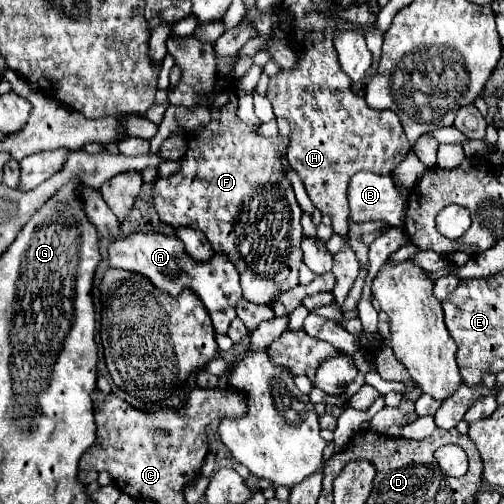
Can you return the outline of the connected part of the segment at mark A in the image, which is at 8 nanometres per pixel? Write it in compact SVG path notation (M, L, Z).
M137 232L127 238L115 240L109 246L109 266L129 270L129 272L139 272L147 276L157 288L167 290L173 296L177 296L183 288L191 288L203 300L217 334L227 332L231 320L237 316L235 306L243 298L239 286L239 274L223 254L213 254L213 258L207 262L195 262L185 254L181 240L177 236Z

